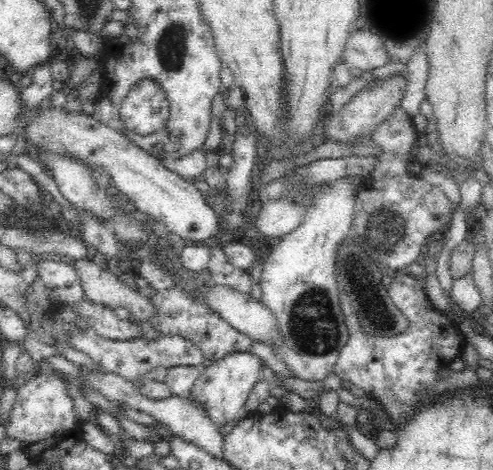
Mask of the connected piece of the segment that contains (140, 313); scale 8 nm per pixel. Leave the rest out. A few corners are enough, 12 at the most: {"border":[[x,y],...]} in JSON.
{"border":[[73,259],[88,301],[150,321],[155,307],[91,259]]}

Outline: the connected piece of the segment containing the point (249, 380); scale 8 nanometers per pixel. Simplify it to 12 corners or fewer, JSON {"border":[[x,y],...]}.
{"border":[[231,353],[204,368],[188,395],[216,424],[236,420],[261,358]]}

